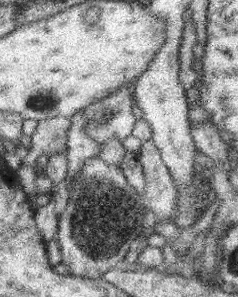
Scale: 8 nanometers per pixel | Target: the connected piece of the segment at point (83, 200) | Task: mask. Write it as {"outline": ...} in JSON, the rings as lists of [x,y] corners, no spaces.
{"outline":[[[92,156],[82,162],[82,170],[72,178],[68,190],[68,202],[58,220],[58,245],[62,263],[69,266],[70,275],[80,278],[92,278],[104,275],[108,270],[122,264],[130,244],[142,235],[142,226],[147,224],[147,202],[144,196],[128,184],[119,165],[110,165],[100,156]]]}

